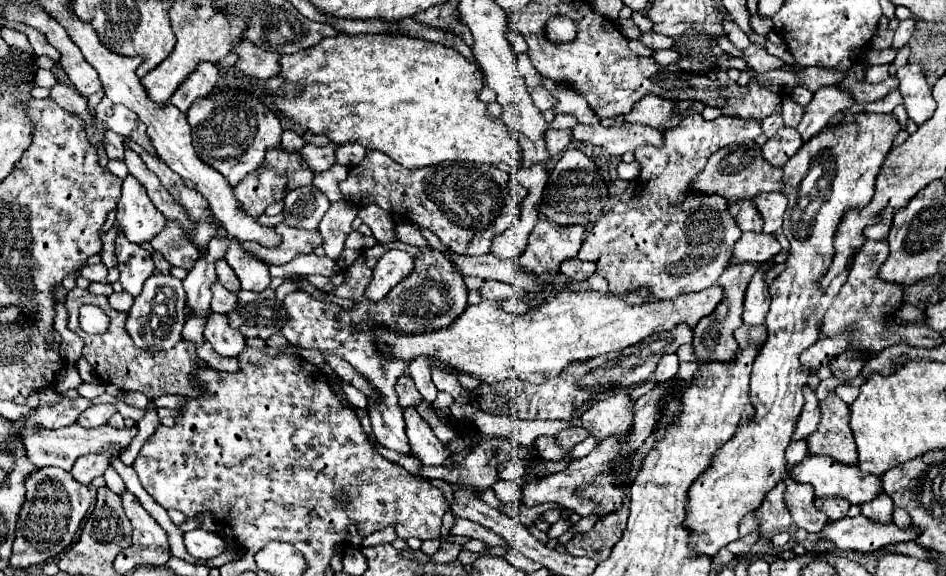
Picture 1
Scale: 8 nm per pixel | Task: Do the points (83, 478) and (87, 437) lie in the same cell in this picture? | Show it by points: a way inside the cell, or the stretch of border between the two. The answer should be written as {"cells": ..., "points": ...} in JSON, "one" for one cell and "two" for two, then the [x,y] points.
{"cells":"two","points":[[70,472],[76,460],[82,456],[101,454],[107,451],[116,453],[117,456]]}

